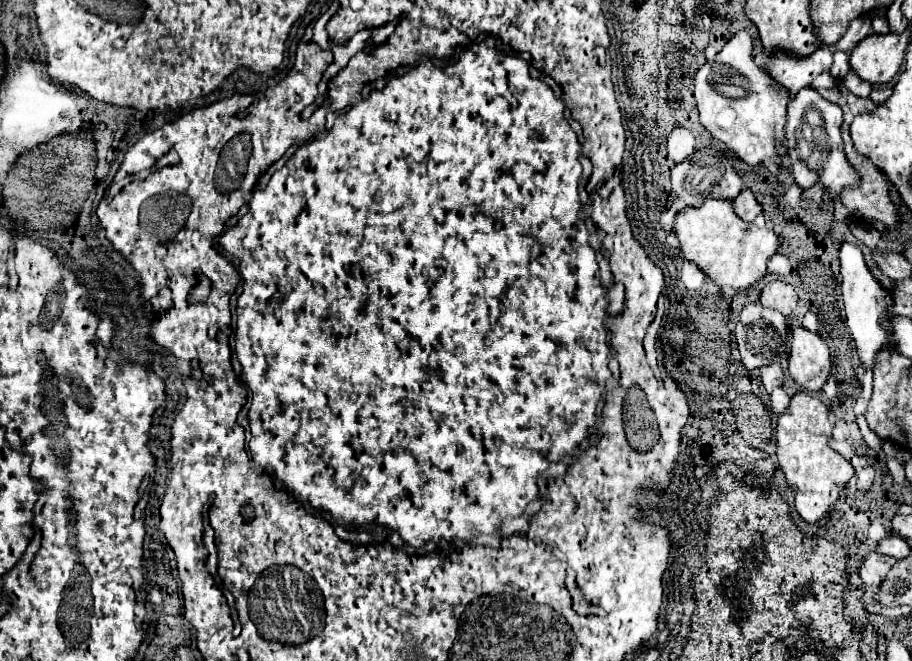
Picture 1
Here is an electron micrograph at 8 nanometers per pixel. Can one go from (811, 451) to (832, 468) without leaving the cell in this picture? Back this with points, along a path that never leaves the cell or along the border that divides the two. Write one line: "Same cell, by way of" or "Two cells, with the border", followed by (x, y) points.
Same cell, by way of (822, 460)

